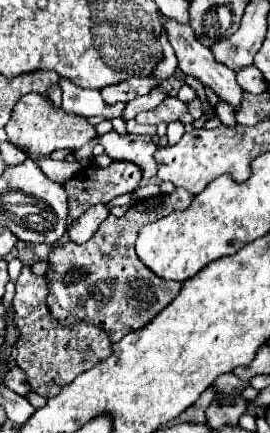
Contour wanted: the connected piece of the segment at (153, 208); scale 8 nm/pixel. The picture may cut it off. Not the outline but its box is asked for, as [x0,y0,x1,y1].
[47,189,193,343]

